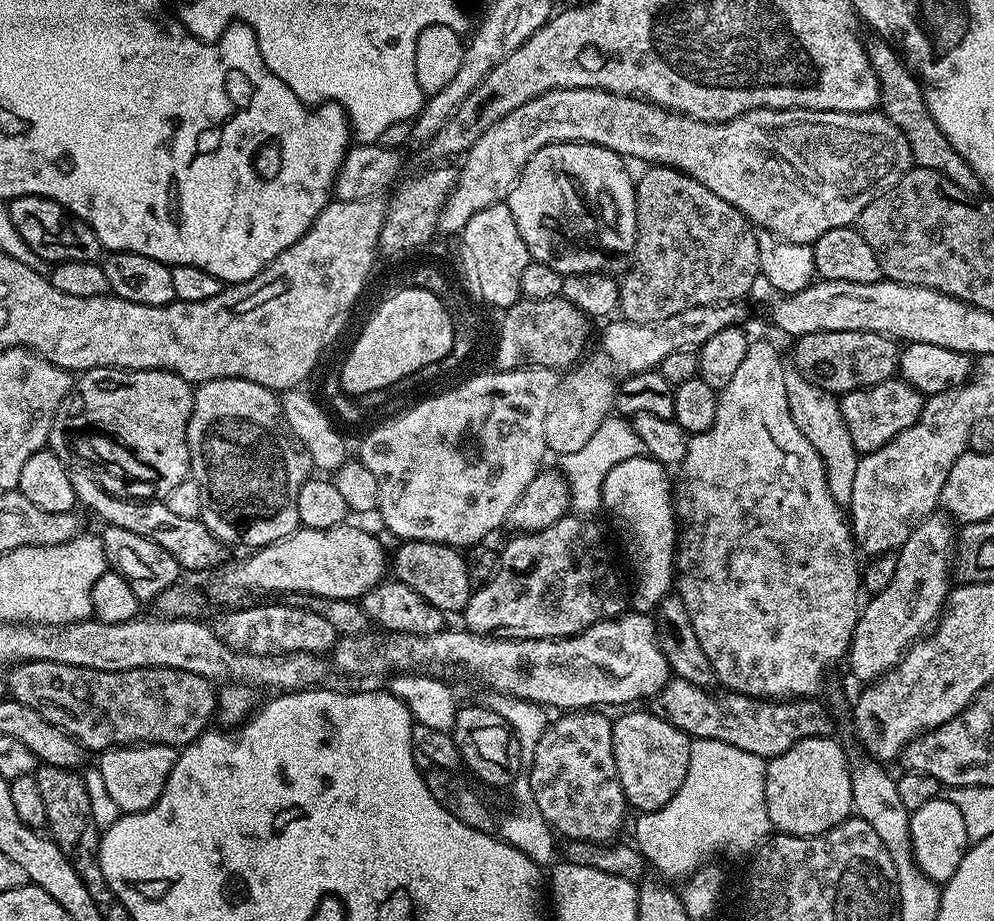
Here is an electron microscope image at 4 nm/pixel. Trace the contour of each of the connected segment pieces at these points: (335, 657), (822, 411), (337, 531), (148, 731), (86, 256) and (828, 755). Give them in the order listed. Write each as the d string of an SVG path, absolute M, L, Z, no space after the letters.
M632 610L625 611L622 616L615 616L613 620L603 620L602 622L598 622L594 626L590 626L589 628L583 628L578 634L574 634L573 636L561 636L559 640L511 640L510 638L498 638L497 636L479 636L478 634L474 634L473 632L467 630L459 630L460 632L451 632L451 630L445 630L439 632L438 634L426 634L425 636L415 636L414 634L406 634L405 632L384 632L383 634L379 634L380 636L372 637L372 634L361 634L359 636L340 636L336 641L336 647L332 649L330 653L330 659L332 659L332 664L337 668L340 672L345 672L348 676L360 676L363 672L368 672L373 668L376 672L388 672L387 674L396 674L401 670L440 670L436 668L465 668L466 671L469 672L472 676L477 676L478 679L481 680L485 685L483 686L485 689L494 691L494 692L503 692L510 696L517 696L519 700L529 700L532 704L543 704L545 709L553 710L552 708L560 708L556 710L596 710L601 706L600 704L628 704L624 706L632 706L635 700L644 700L647 701L649 698L656 695L656 693L663 690L664 687L669 682L670 679L670 669L668 663L666 662L666 658L662 654L662 650L660 649L660 638L656 634L656 622L655 619L651 615L643 616L640 612L632 612Z
M785 367L784 377L790 418L794 418L794 426L798 426L802 434L806 434L810 446L818 450L826 470L826 484L830 486L830 494L839 504L847 506L854 490L854 473L858 470L861 453L856 451L854 442L850 438L850 430L846 430L840 401L833 393L822 390L813 380L809 380L799 367Z
M345 522L326 530L301 526L277 544L267 544L265 548L255 549L237 564L225 563L219 573L220 588L224 592L299 592L309 596L320 596L324 600L359 601L375 584L385 579L386 556L384 560L384 548L380 545L378 537L371 536L364 528L351 528L350 525L351 523Z
M26 660L7 672L7 695L11 699L38 710L47 720L54 716L52 704L61 708L72 723L71 735L88 750L145 744L165 744L179 750L194 743L211 725L208 723L213 723L218 699L213 681L173 668L107 672L49 660Z
M19 196L7 201L8 217L14 224L14 230L22 234L26 246L38 258L48 261L55 266L62 262L96 262L101 259L102 249L94 230L86 226L78 217L73 216L67 208L58 202L41 196Z
M832 736L802 738L786 754L778 754L766 763L766 810L777 833L785 836L817 836L853 815L852 770L842 745Z

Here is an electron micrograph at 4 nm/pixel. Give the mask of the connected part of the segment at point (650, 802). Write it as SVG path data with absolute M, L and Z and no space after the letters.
M628 710L625 716L615 717L612 720L612 745L614 746L614 762L618 766L618 778L622 782L622 790L624 791L625 801L629 805L636 807L637 813L642 812L656 812L662 806L666 806L666 802L670 802L670 798L674 798L674 794L678 794L678 786L682 786L682 781L686 778L686 770L690 767L690 746L692 740L682 730L678 730L670 722L666 722L662 718L658 718L651 710L644 710L644 712L632 712L636 710Z

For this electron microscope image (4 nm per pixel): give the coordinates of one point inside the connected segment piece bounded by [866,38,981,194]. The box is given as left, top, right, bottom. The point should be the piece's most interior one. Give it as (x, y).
(902, 100)

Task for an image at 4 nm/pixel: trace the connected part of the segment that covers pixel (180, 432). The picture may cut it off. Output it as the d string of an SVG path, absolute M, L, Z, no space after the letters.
M91 368L89 372L81 372L75 377L72 389L62 398L48 435L47 447L60 454L63 453L64 435L67 432L93 432L92 448L98 459L108 464L116 463L128 476L137 476L140 480L152 479L160 494L166 494L174 490L178 482L190 476L192 463L186 430L192 413L193 391L189 381L173 372L164 372L161 368Z

